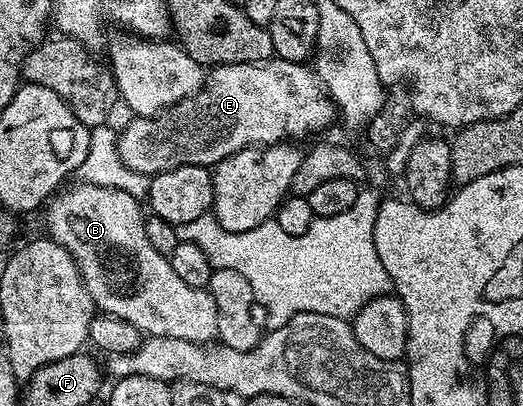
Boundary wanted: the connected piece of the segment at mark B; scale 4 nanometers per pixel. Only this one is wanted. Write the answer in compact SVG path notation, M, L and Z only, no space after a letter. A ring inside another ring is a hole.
M81 181L75 187L59 190L45 204L46 227L49 238L54 239L76 261L80 277L99 312L136 325L143 336L180 337L180 341L213 344L218 337L218 314L216 301L212 301L209 290L187 285L172 269L169 258L152 249L148 233L144 233L146 215L144 207L137 203L118 185L105 187L89 181Z

